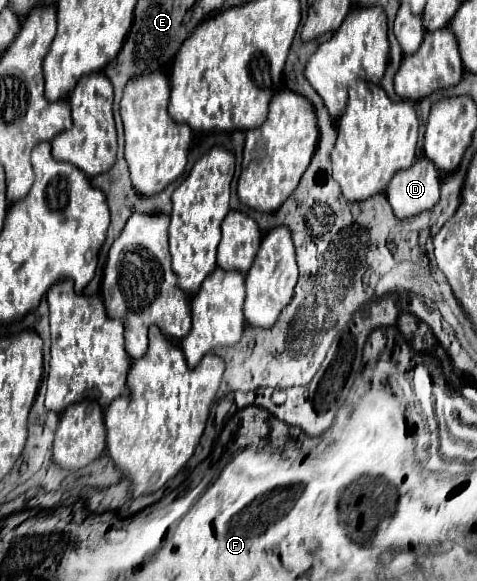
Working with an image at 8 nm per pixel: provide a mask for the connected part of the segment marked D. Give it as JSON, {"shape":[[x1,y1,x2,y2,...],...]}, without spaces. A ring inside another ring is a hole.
{"shape":[[417,159,409,169,401,169,387,185,387,199,399,219,429,211,439,201,439,169,427,159]]}

